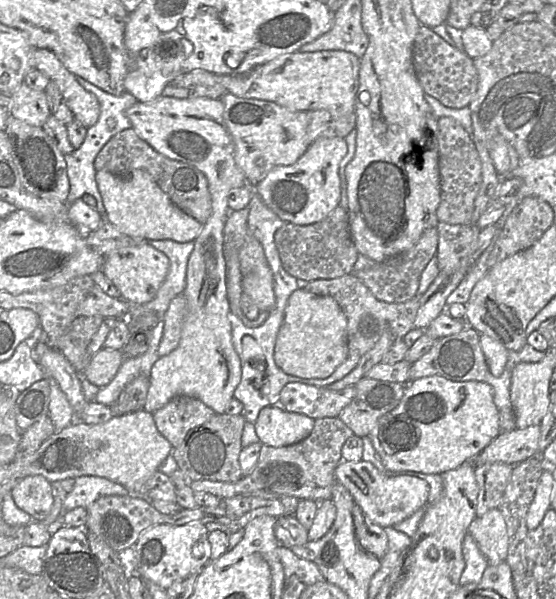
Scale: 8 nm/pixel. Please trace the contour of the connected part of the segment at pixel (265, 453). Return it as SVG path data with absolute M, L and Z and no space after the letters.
M338 417L315 419L311 433L302 441L281 447L262 445L254 470L236 482L211 480L191 481L194 492L207 492L220 498L254 496L262 499L281 499L294 496L317 504L332 499L332 489L337 482L335 468L341 462L341 449L353 431Z

